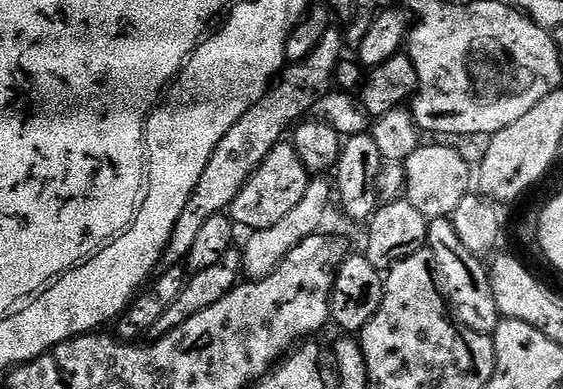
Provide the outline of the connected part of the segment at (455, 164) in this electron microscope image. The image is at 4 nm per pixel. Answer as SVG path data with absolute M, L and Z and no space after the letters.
M430 141L427 145L419 145L407 157L404 164L406 170L406 191L404 197L420 213L424 213L427 221L432 219L450 219L456 205L472 191L472 167L454 147L441 147L441 142Z

